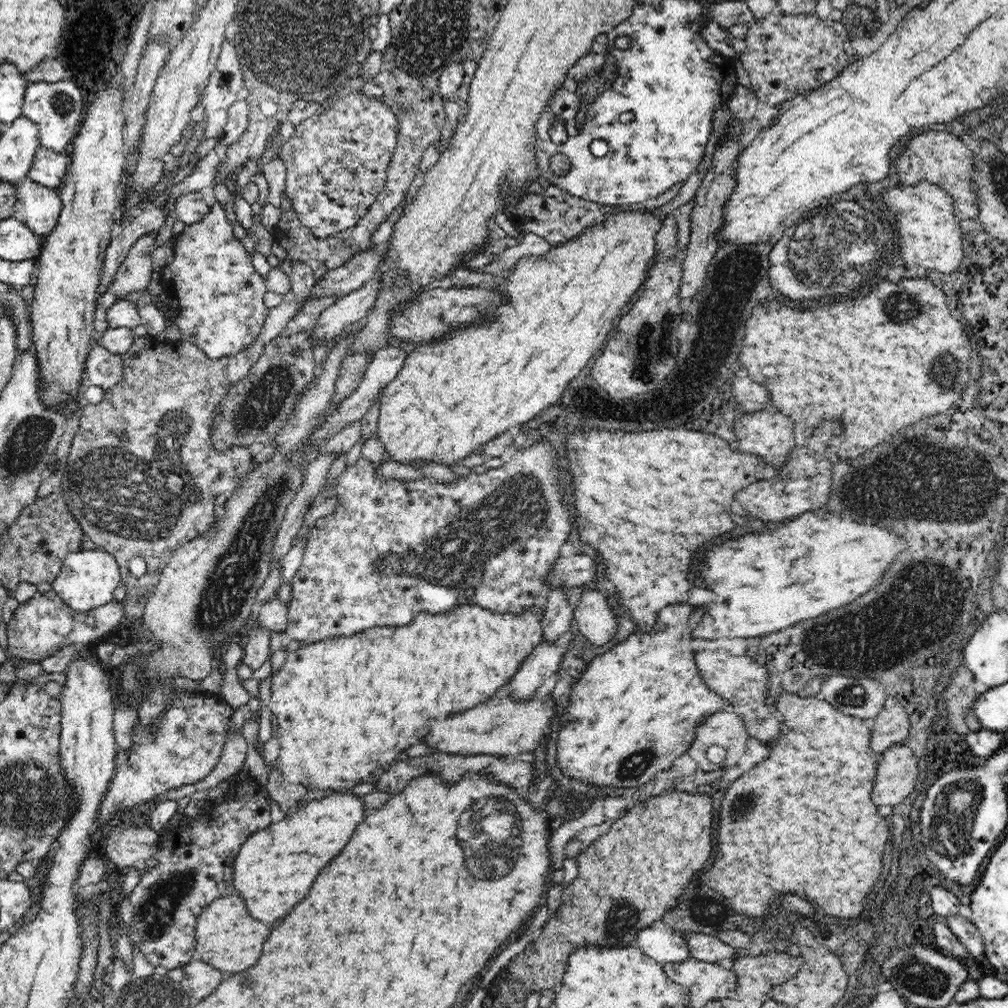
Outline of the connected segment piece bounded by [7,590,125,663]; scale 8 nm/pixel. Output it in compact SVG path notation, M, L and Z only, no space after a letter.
M54 590L48 593L38 593L26 603L20 603L15 608L14 617L8 624L7 641L11 656L25 662L41 662L52 656L54 652L69 644L97 643L112 632L125 620L125 602L111 601L109 604L94 608L91 612L78 613L69 608Z

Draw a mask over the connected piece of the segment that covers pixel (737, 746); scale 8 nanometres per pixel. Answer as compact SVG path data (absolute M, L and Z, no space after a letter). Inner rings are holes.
M730 710L714 712L704 718L704 722L698 724L694 740L686 753L697 763L697 768L706 772L712 772L719 767L726 769L740 762L749 739L751 736L748 735L744 719L738 713ZM714 744L722 746L727 752L725 760L721 763L712 763L706 757L708 748Z

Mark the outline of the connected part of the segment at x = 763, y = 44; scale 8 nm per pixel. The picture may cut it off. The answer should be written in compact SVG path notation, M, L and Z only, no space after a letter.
M768 14L766 18L755 18L749 24L749 31L744 40L747 43L745 51L737 54L744 69L750 75L752 89L758 101L772 107L778 107L787 101L796 101L811 92L813 89L822 87L824 84L838 77L848 66L848 60L856 56L856 50L850 44L850 34L846 26L829 18L818 18L815 14L794 14L786 16Z

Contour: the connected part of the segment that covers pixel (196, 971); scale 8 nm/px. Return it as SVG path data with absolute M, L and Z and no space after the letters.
M197 957L183 966L182 970L185 988L191 996L198 998L198 1000L212 994L224 979L222 971Z

